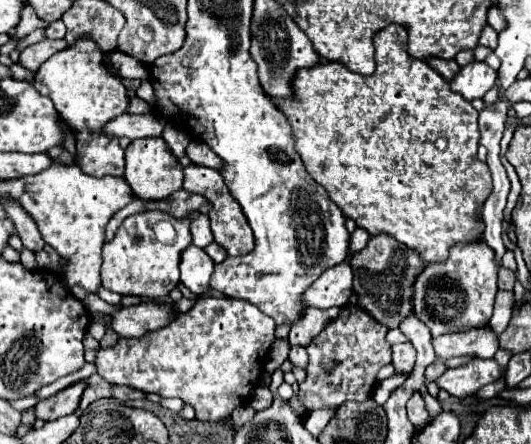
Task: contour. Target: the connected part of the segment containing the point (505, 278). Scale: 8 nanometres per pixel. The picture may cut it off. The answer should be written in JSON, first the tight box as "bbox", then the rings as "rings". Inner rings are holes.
{"bbox":[499,266,515,290],"rings":[[[501,266],[501,270],[499,270],[499,290],[513,290],[513,284],[515,284],[515,272]]]}

